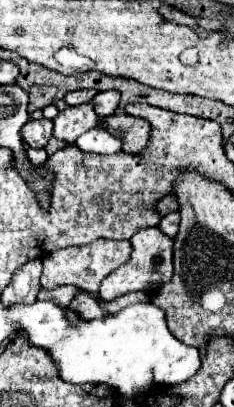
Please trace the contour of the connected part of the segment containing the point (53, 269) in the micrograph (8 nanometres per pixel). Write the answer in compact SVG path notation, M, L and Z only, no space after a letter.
M96 240L92 244L86 246L70 246L64 250L56 250L48 256L42 258L44 262L44 270L42 270L42 288L52 290L56 286L64 286L64 284L72 284L72 286L80 286L82 290L88 290L92 294L98 292L100 282L114 272L118 266L122 266L124 262L130 260L130 252L132 252L132 244L128 240Z

